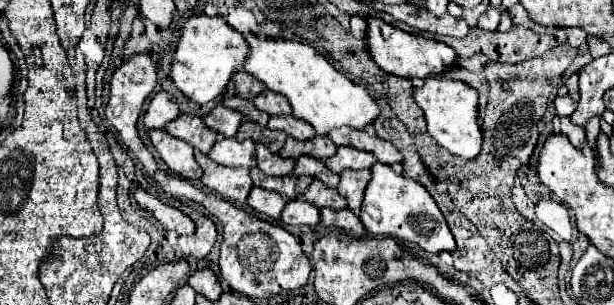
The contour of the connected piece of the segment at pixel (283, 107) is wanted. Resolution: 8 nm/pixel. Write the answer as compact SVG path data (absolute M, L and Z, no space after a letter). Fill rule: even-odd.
M263 90L261 94L257 94L253 98L253 104L259 110L263 110L263 112L267 112L271 116L273 114L291 114L291 104L287 102L287 98L273 92L273 90Z

